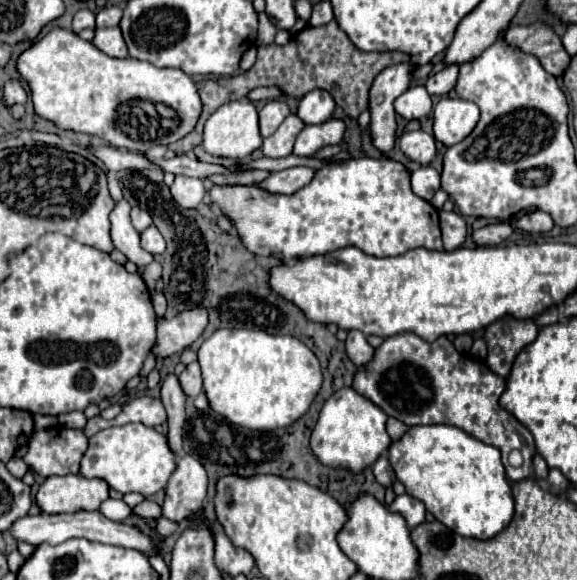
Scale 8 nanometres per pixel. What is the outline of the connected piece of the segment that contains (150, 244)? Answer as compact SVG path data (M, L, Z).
M150 225L146 231L140 233L140 241L142 241L142 247L146 251L150 251L152 255L156 253L162 253L166 249L166 243L164 243L164 237L158 233L158 229L154 225Z

